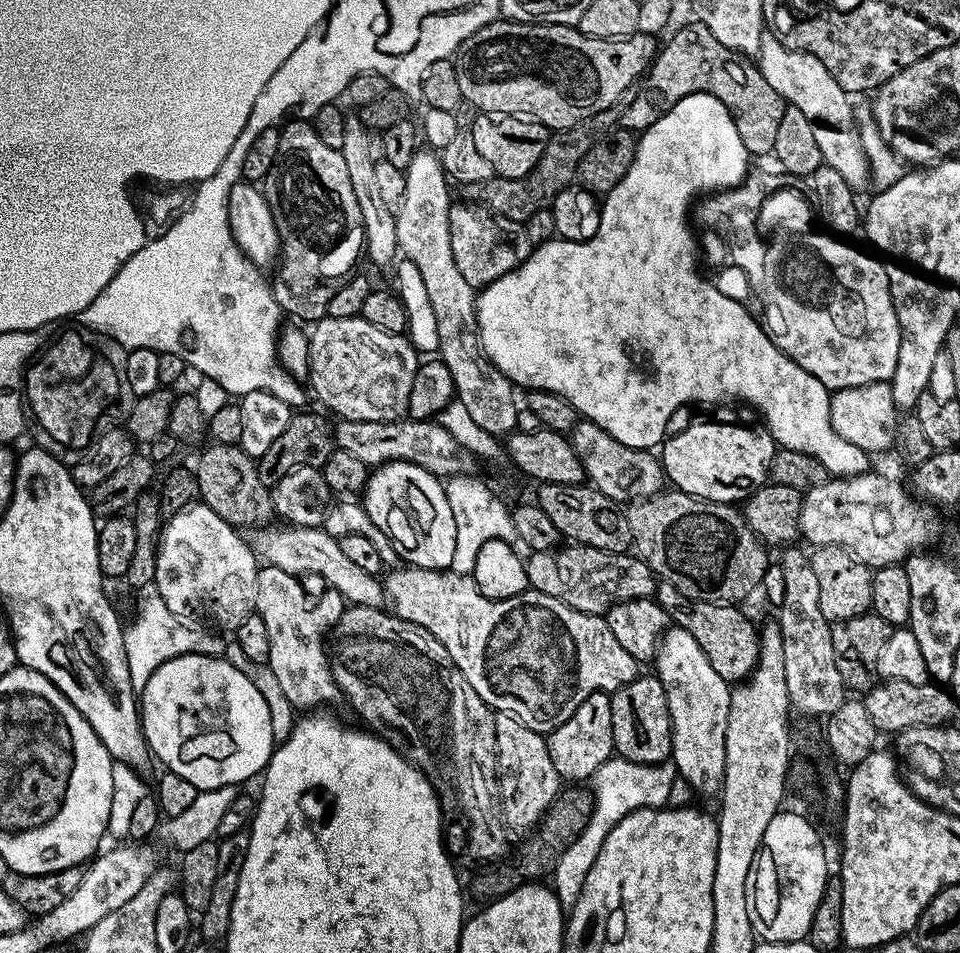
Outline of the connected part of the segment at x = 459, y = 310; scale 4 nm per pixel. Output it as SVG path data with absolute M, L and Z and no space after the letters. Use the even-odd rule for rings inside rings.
M418 150L410 162L410 166L403 169L405 176L405 194L398 209L395 211L396 233L400 243L400 252L403 259L414 262L418 266L418 274L422 274L422 283L426 286L426 294L430 297L430 306L434 309L434 318L438 321L438 356L450 374L453 375L455 399L466 406L467 412L474 418L475 424L482 426L488 434L500 438L511 433L516 426L517 393L514 391L512 381L503 376L484 353L484 347L480 341L478 330L478 318L476 317L477 289L462 278L458 266L454 262L454 250L450 250L450 210L454 203L454 197L448 193L450 177L444 170L441 157L432 150Z

